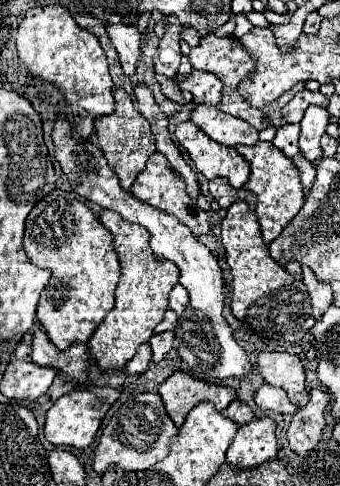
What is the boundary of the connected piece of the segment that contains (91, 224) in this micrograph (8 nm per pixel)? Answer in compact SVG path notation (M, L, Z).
M55 189L29 213L23 247L33 265L51 269L51 279L37 305L37 319L45 327L49 339L61 351L75 343L87 343L113 309L113 293L121 275L111 233L73 191Z

